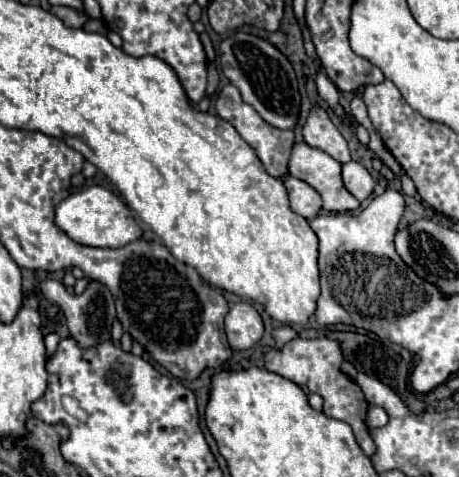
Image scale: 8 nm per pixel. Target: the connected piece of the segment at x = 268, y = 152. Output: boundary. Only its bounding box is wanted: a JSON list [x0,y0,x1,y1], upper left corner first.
[215,84,293,178]

